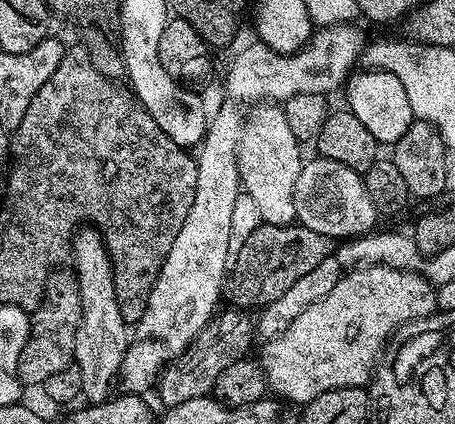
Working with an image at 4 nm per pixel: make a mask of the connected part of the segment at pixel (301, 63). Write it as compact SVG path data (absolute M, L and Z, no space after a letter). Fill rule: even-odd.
M341 23L315 28L309 41L294 53L278 53L263 41L255 40L254 45L244 46L235 55L226 73L226 97L230 101L224 102L218 114L209 118L206 136L196 149L198 166L192 211L188 211L184 227L176 231L176 239L172 239L162 270L149 286L144 315L136 322L136 329L150 337L143 341L131 340L127 344L120 374L123 390L145 394L145 389L157 382L159 373L197 339L198 332L216 312L214 304L223 300L228 262L232 257L232 211L236 208L236 199L244 192L238 166L244 113L242 117L242 109L238 105L254 107L259 103L285 103L292 99L292 95L330 95L333 89L341 90L346 78L355 72L362 50L368 44L368 37L356 26L354 23Z

